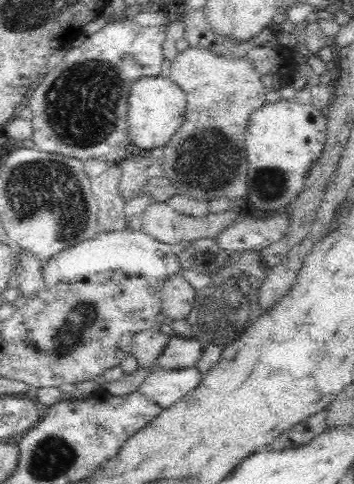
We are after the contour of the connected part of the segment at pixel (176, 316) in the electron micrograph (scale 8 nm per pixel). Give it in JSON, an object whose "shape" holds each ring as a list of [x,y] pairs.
{"shape":[[[180,272],[170,275],[162,287],[161,317],[175,320],[186,319],[195,305],[194,287]]]}

